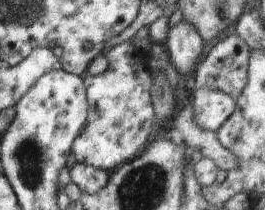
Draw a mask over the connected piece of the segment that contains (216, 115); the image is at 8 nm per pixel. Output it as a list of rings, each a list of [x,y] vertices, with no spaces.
[[[197,88],[192,99],[195,121],[204,130],[216,132],[233,113],[235,104],[236,100],[222,91]]]

